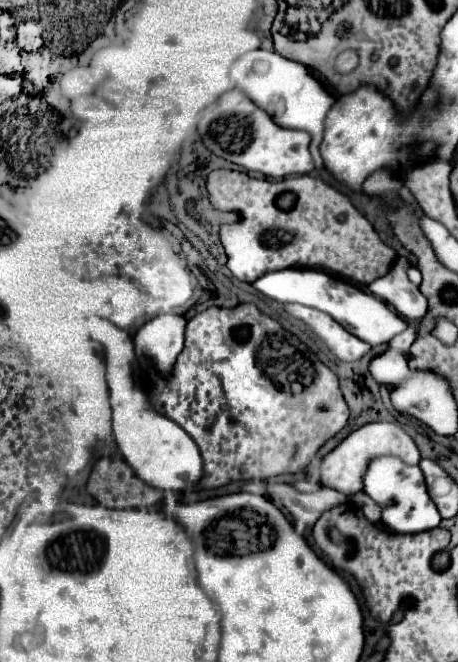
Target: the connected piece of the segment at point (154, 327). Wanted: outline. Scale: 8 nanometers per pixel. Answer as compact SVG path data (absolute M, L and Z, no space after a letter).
M163 314L143 324L133 338L137 356L143 356L163 376L169 376L183 350L185 324L185 318L177 314Z

